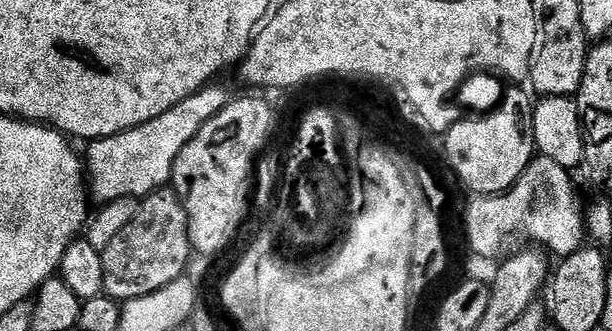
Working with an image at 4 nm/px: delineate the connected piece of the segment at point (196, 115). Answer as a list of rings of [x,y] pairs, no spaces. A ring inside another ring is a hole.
[[[209,85],[195,91],[186,101],[174,105],[174,109],[166,109],[162,117],[154,117],[154,121],[146,121],[146,125],[138,125],[126,133],[118,133],[114,137],[97,139],[89,142],[88,159],[86,155],[86,179],[90,184],[90,195],[100,205],[105,205],[118,198],[141,197],[159,191],[171,180],[172,170],[176,164],[178,153],[194,141],[198,129],[210,121],[230,102],[230,94],[224,87]]]

